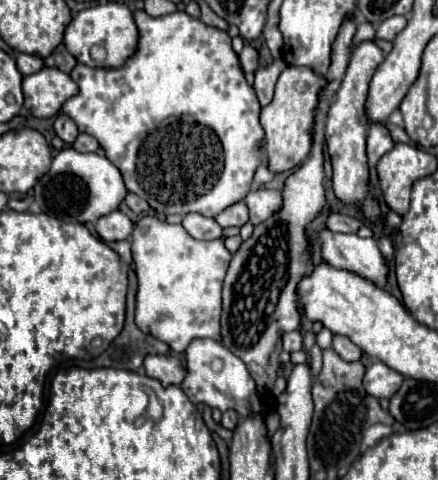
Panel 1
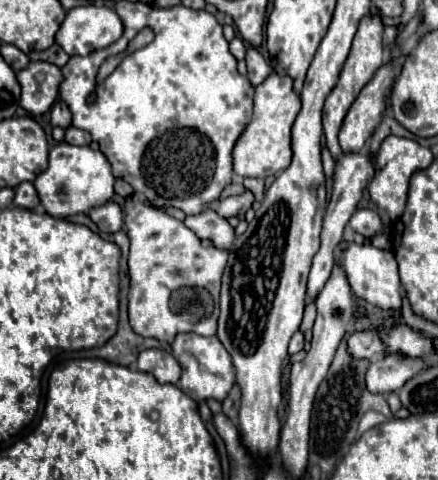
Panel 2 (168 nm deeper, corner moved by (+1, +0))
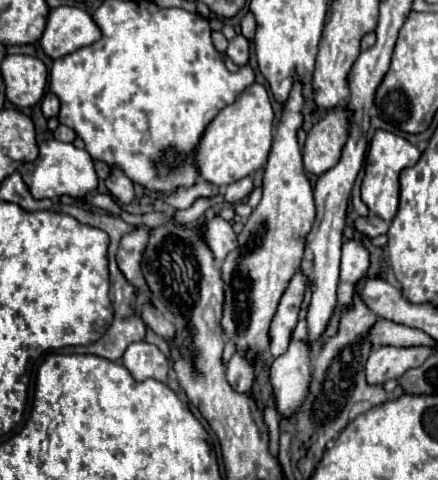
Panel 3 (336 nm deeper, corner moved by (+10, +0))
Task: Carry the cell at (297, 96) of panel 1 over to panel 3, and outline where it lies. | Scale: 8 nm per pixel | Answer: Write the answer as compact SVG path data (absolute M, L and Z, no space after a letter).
M254 82L240 94L240 98L234 104L224 108L206 128L198 152L200 176L216 186L226 186L260 170L266 164L272 148L272 126L274 110L268 90L266 86Z

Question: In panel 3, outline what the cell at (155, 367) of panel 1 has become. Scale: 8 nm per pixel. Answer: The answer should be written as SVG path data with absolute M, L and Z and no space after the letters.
M144 340L130 344L124 352L122 362L136 380L154 378L166 382L168 378L168 370L170 370L168 358L154 344L148 344Z

